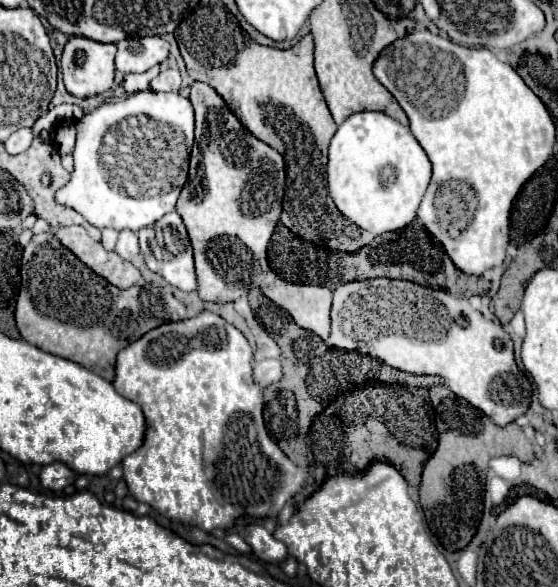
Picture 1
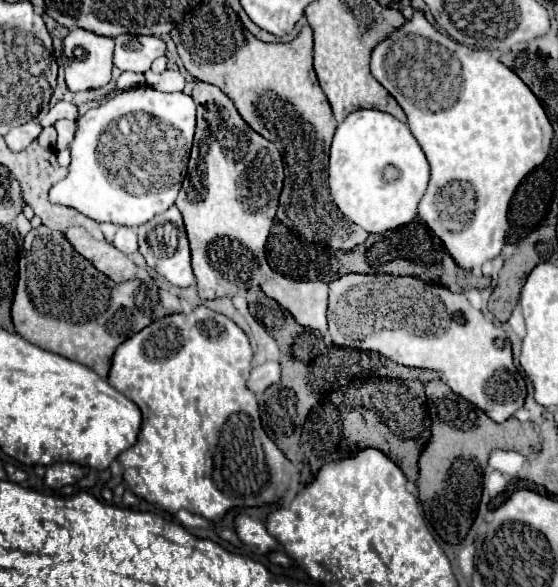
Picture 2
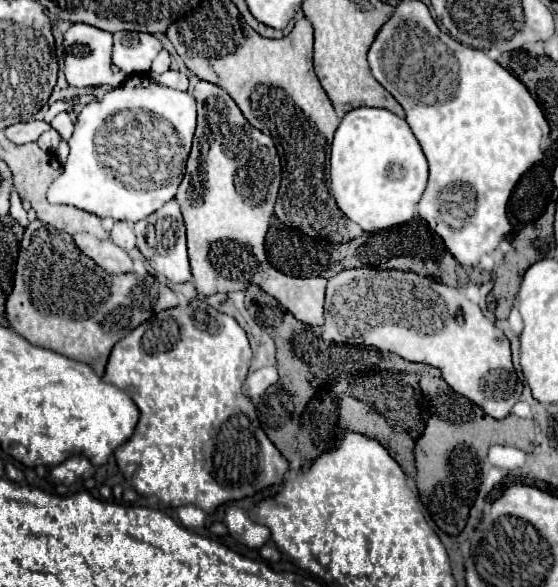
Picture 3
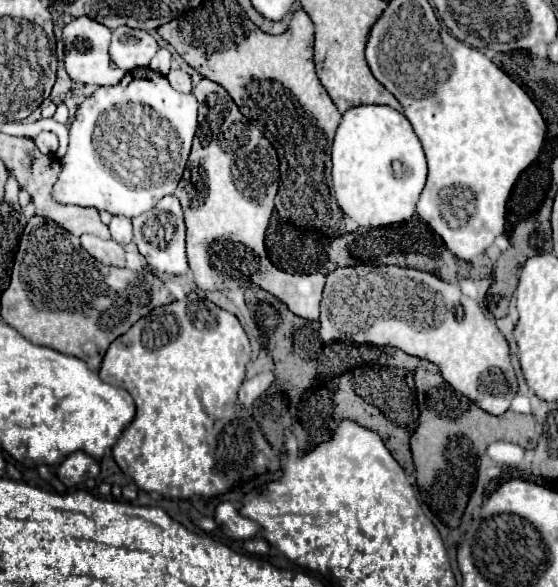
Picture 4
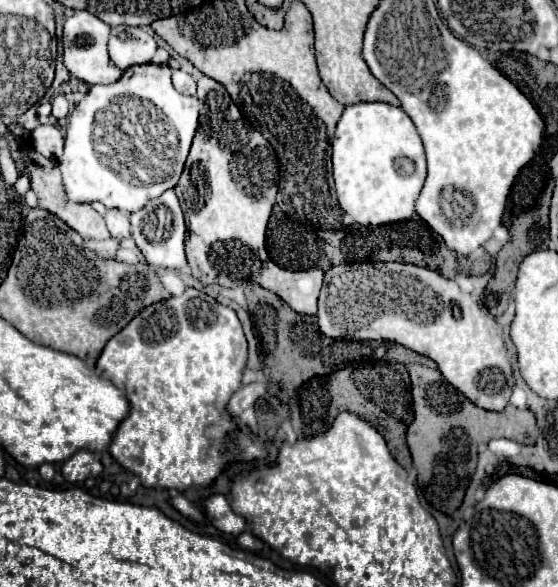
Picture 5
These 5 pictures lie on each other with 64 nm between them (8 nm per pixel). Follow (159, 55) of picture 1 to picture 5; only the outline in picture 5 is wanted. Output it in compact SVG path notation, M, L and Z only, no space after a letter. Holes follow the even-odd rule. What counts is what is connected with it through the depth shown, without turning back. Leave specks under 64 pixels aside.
M116 26L110 32L108 52L110 60L120 68L126 70L134 64L146 64L156 54L158 46L152 34L146 28L138 26Z

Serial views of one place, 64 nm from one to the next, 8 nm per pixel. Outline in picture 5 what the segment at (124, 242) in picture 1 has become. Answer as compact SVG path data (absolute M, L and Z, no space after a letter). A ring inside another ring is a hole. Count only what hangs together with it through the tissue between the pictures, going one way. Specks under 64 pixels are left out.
M116 208L106 210L104 220L106 220L106 226L108 226L108 230L110 230L110 234L114 238L122 240L122 238L130 236L130 222L128 222L128 214L126 212L116 210Z

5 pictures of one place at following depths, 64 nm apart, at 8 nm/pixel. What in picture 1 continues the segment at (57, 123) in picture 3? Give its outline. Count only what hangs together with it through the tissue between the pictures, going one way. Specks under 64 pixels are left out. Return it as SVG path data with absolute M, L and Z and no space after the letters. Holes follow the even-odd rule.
M62 122L56 126L56 142L58 142L58 152L60 154L70 154L74 148L74 136L76 136L76 126L72 122Z

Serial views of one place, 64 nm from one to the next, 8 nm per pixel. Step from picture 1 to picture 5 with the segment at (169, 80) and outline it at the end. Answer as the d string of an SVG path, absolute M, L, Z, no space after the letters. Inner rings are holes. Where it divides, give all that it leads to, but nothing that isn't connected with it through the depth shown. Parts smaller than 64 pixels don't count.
M174 70L174 76L172 76L172 82L174 82L174 88L182 94L193 96L197 92L197 84L192 80L190 74L182 72L182 70Z

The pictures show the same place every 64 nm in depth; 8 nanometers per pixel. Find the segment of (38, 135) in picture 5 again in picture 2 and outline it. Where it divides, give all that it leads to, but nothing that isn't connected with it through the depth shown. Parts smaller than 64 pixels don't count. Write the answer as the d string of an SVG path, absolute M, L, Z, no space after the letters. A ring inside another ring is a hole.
M52 126L44 128L42 134L38 136L38 144L40 144L42 148L54 148L54 146L56 146L56 130L54 130Z

